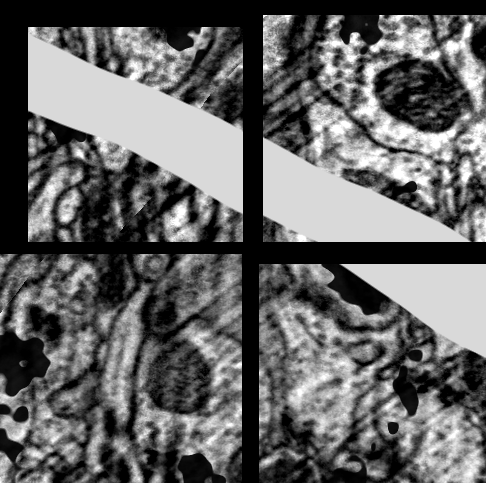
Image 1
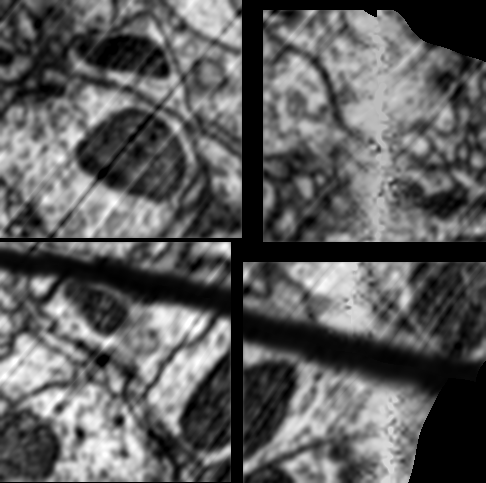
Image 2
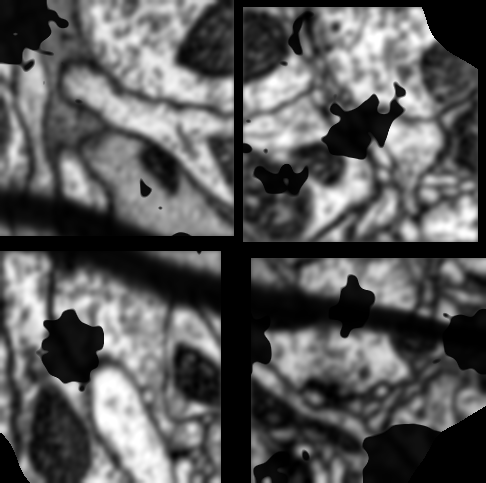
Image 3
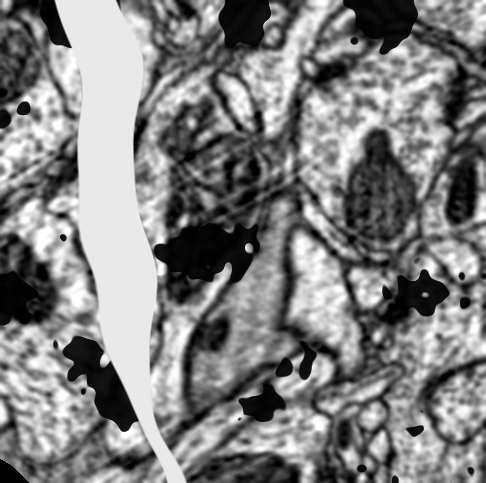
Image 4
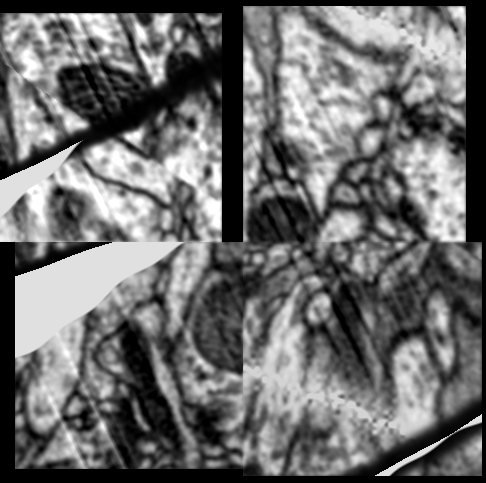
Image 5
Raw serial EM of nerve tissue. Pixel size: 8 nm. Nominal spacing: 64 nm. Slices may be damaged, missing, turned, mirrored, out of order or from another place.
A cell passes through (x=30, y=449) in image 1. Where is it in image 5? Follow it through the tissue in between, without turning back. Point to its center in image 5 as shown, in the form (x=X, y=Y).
(x=78, y=406)

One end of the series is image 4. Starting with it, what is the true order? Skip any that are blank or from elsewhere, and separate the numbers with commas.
4, 2, 3, 5, 1

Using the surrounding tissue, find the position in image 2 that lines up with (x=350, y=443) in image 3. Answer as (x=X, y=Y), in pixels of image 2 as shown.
(x=3, y=56)

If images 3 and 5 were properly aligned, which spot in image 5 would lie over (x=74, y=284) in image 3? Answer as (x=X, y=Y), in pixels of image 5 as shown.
(x=318, y=434)

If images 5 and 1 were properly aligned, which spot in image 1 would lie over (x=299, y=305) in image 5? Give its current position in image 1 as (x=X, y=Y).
(x=51, y=204)

